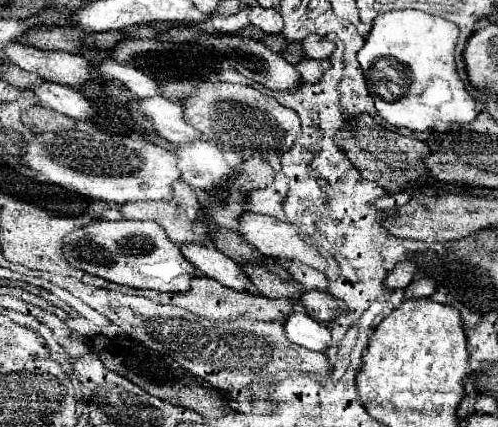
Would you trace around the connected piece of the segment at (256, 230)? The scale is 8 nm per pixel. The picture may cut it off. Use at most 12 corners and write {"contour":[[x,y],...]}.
{"contour":[[254,212],[240,234],[266,256],[304,262],[328,262],[292,224]]}

